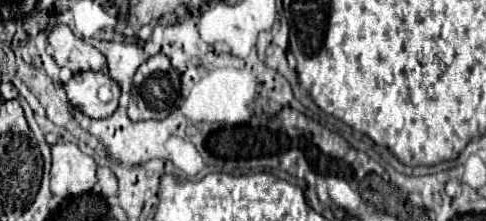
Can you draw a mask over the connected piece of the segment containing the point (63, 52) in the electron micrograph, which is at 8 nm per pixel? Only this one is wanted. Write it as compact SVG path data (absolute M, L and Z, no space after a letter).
M58 26L50 32L48 42L54 50L54 60L58 66L70 68L74 74L84 70L106 70L106 56L98 52L88 42L76 38L68 26Z

